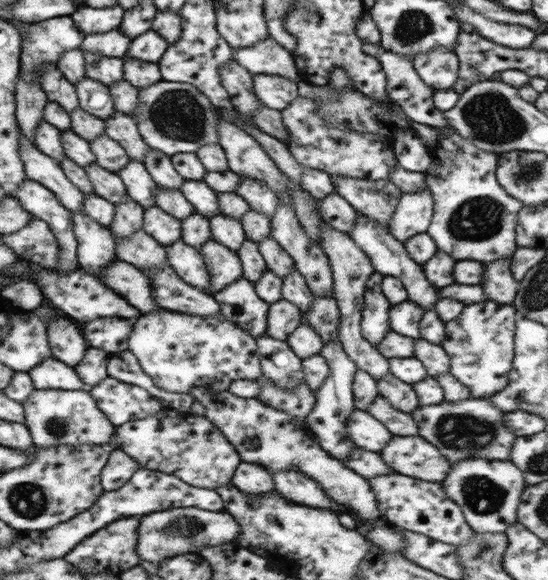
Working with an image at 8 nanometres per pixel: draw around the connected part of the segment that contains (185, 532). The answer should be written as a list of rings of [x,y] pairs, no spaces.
[[[168,509],[144,515],[138,526],[138,543],[136,553],[140,559],[150,563],[160,563],[169,557],[179,556],[188,552],[194,553],[204,547],[212,547],[221,543],[236,542],[239,538],[240,525],[236,518],[228,513],[212,513],[204,509]]]

